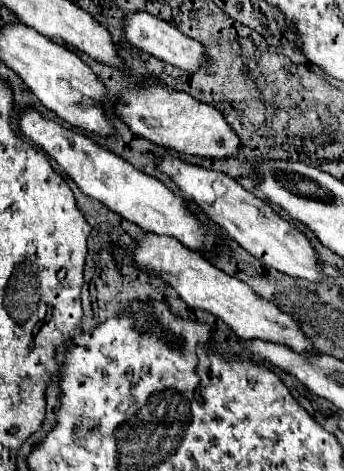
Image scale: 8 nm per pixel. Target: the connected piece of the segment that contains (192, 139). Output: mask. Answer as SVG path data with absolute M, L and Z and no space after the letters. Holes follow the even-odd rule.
M150 78L142 84L142 88L126 90L126 96L116 106L118 116L130 126L130 130L158 146L176 150L180 154L190 154L198 158L212 158L212 160L226 160L240 154L242 142L238 134L230 128L222 112L214 106L202 104L194 100L186 92L170 90L156 78ZM146 118L158 118L160 128L148 128Z

